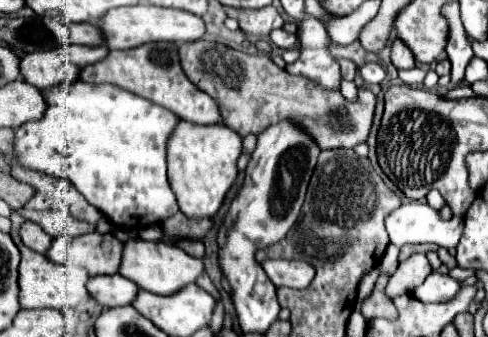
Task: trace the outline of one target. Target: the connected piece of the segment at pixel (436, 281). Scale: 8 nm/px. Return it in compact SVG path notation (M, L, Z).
M431 272L427 276L427 280L413 292L416 298L437 298L447 302L453 300L461 290L461 282L451 278L449 274L439 274L439 272Z

